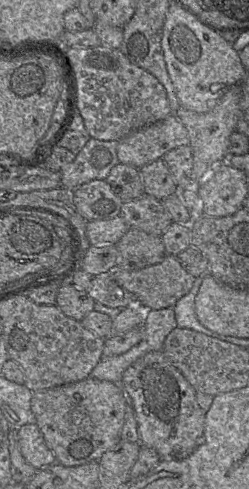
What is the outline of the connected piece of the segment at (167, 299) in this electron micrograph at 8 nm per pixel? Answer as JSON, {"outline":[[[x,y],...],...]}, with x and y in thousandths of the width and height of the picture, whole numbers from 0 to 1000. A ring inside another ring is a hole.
{"outline":[[[667,521],[631,538],[550,552],[466,556],[478,583],[522,595],[554,620],[606,632],[691,630],[775,575],[711,521]]]}

